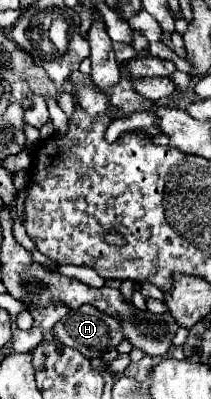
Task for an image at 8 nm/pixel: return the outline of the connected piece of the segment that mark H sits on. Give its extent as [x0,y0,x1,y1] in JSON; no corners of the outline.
[53,305,123,359]

